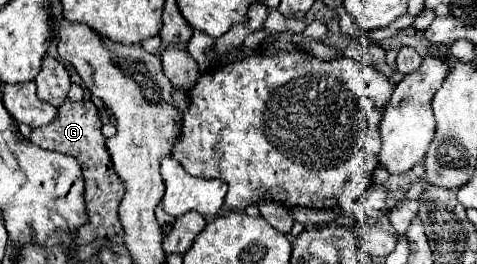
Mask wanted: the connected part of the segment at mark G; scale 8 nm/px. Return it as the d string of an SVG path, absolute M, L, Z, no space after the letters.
M66 99L58 107L58 117L50 125L34 129L30 133L30 139L34 145L38 145L42 149L72 155L82 165L82 173L86 177L86 207L90 213L90 223L86 223L78 229L76 243L86 245L96 237L108 237L108 235L120 233L122 225L120 225L120 217L118 217L118 203L124 195L124 185L122 185L120 177L114 173L112 161L108 157L108 149L104 147L102 121L100 121L98 107L92 105L90 101L74 103L74 101Z

